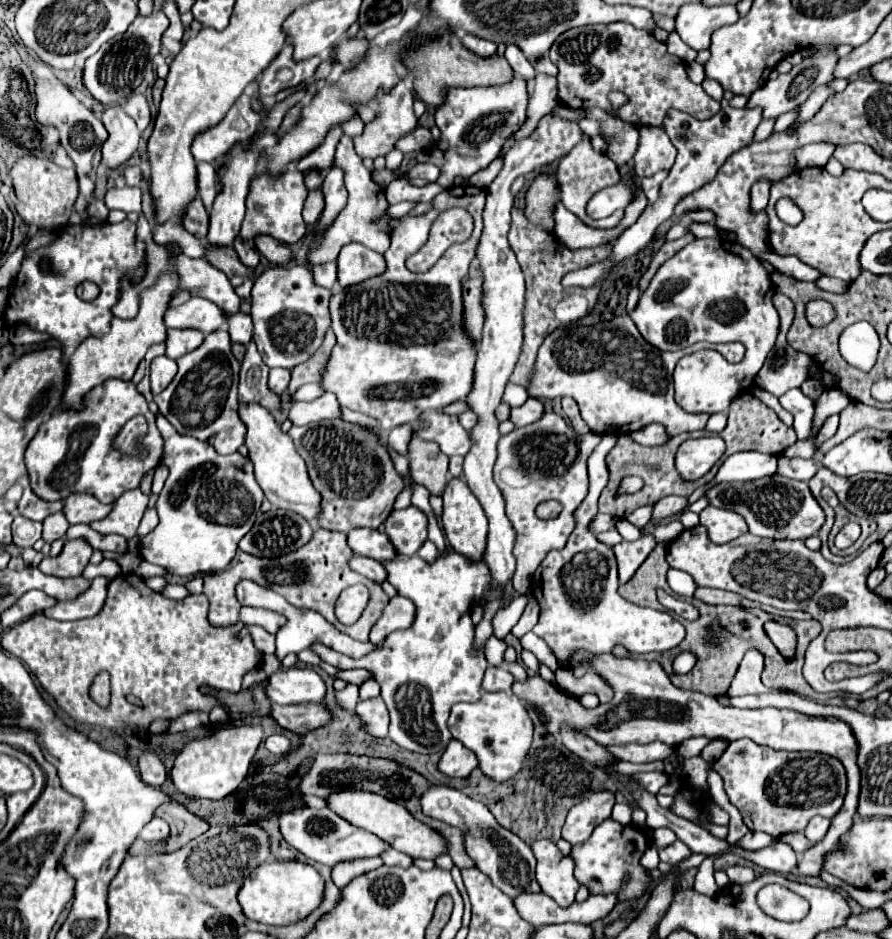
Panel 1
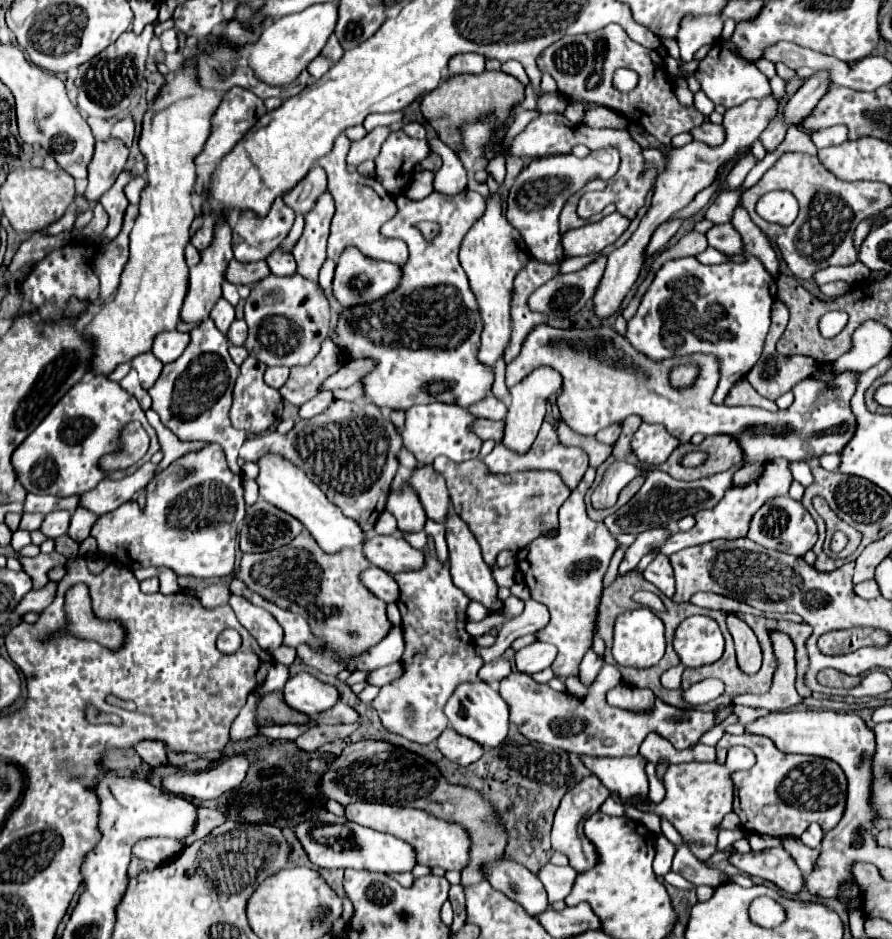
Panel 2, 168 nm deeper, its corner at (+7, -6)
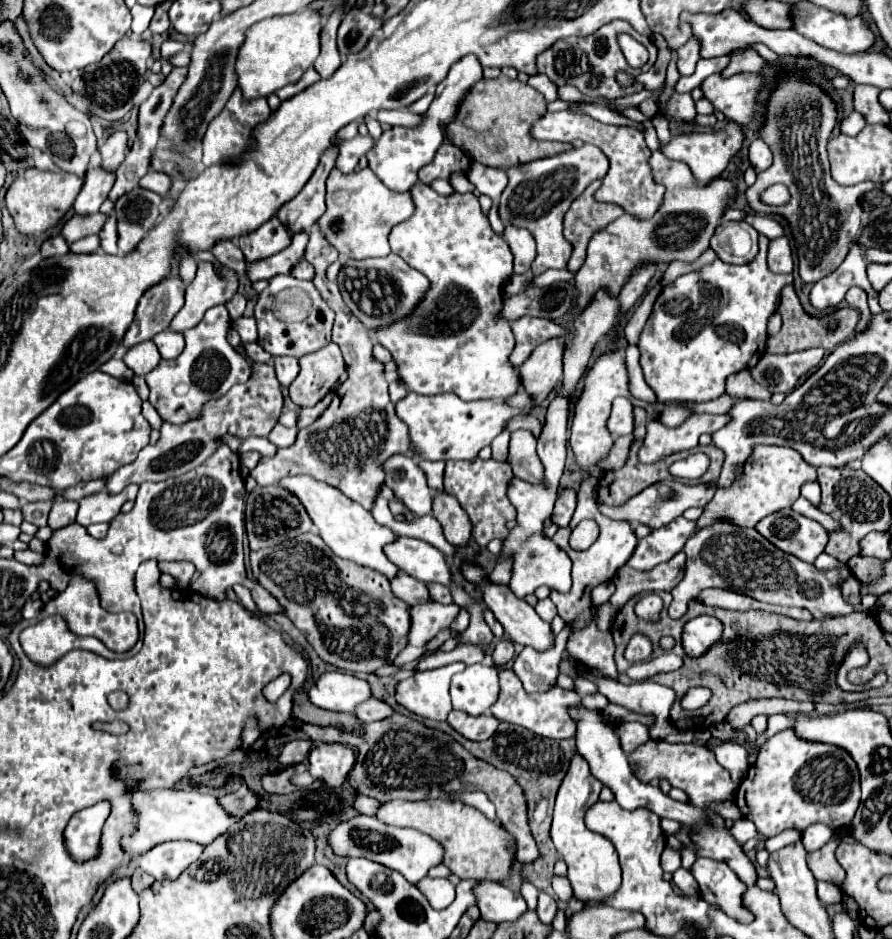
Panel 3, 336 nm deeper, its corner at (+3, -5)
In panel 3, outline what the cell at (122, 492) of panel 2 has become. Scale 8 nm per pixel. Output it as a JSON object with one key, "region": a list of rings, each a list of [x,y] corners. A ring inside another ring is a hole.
{"region":[[[254,363],[252,379],[242,385],[234,385],[222,399],[206,403],[200,419],[190,421],[186,425],[164,423],[160,429],[160,441],[156,445],[144,447],[134,463],[120,467],[106,479],[106,493],[120,493],[130,483],[142,485],[144,481],[164,481],[198,467],[214,453],[214,449],[218,447],[214,439],[220,435],[230,433],[236,437],[250,437],[250,435],[268,437],[268,433],[272,431],[282,413],[282,407],[284,407],[284,395],[274,375],[274,365]]]}

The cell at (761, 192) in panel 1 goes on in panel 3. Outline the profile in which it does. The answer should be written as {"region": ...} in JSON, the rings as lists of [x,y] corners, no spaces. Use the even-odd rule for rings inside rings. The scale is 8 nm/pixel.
{"region":[[[852,111],[842,123],[840,123],[840,133],[844,133],[844,135],[848,135],[848,137],[852,137],[852,135],[858,135],[860,133],[860,129],[866,125],[866,121],[864,121],[864,117],[860,115],[860,113],[856,113],[856,111]]]}

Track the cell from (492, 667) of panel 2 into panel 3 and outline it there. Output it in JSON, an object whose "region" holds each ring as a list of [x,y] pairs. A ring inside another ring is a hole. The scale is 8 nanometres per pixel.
{"region":[[[498,641],[498,643],[496,643],[496,649],[494,649],[494,653],[492,653],[494,665],[496,665],[496,667],[498,667],[498,665],[504,665],[504,663],[508,663],[512,657],[514,657],[514,645],[512,645],[510,641]]]}

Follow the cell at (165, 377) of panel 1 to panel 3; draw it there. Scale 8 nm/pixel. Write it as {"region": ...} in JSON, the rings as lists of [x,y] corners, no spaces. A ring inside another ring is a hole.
{"region":[[[144,341],[140,345],[134,345],[124,355],[124,363],[136,373],[136,375],[148,375],[148,371],[156,369],[156,363],[160,363],[162,357],[152,341]]]}

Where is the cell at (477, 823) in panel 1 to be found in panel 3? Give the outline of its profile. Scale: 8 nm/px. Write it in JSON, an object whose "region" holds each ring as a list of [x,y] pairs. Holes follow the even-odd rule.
{"region":[[[540,891],[540,895],[538,895],[538,907],[536,907],[536,913],[538,913],[540,921],[552,923],[554,915],[556,915],[556,909],[558,909],[556,901],[550,895],[546,895],[544,891]]]}

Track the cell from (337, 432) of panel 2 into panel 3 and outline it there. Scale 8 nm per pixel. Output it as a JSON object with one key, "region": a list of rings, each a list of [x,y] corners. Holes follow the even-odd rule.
{"region":[[[318,225],[310,229],[310,241],[306,245],[304,259],[314,265],[316,277],[312,283],[328,303],[328,307],[336,313],[332,341],[340,345],[344,361],[348,365],[348,379],[336,389],[336,395],[330,407],[308,427],[298,431],[294,445],[286,449],[278,449],[274,457],[262,457],[250,475],[260,485],[278,483],[286,475],[308,473],[314,479],[320,479],[336,489],[340,489],[348,499],[360,503],[364,509],[372,511],[372,505],[384,485],[386,473],[382,463],[388,461],[394,453],[408,453],[408,427],[396,415],[394,405],[388,397],[388,381],[384,379],[382,365],[372,361],[372,339],[370,331],[348,313],[344,305],[338,285],[326,279],[326,267],[338,259],[336,249],[328,245],[326,237],[320,233]]]}

